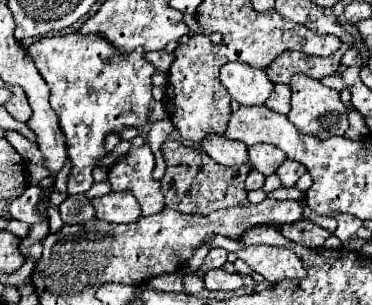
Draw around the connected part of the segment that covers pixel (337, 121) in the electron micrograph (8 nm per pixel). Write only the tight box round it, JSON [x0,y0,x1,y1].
[287,74,349,140]

